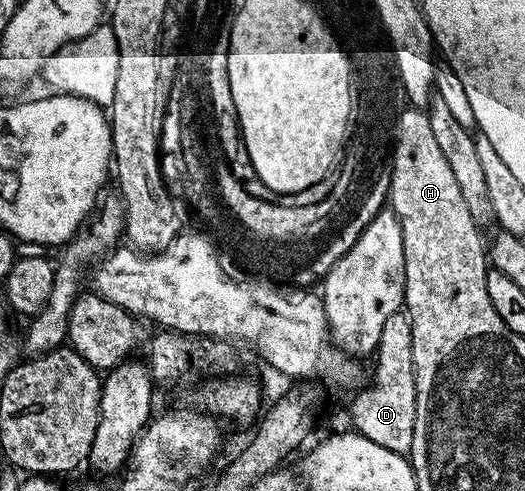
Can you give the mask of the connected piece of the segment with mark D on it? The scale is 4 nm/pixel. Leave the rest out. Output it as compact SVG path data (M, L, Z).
M403 311L388 316L387 323L380 334L376 359L378 363L374 366L374 383L367 390L362 390L354 398L354 403L348 406L348 413L353 429L380 444L389 451L409 455L412 448L412 432L416 424L416 380L414 379L414 365L412 364L410 321Z

